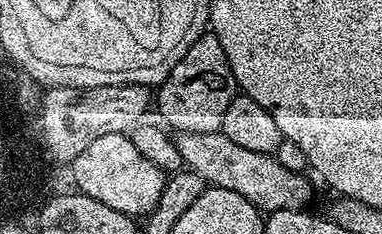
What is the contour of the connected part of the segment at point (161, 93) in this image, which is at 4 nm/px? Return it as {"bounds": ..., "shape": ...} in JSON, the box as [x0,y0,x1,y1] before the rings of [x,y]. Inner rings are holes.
{"bounds":[155,33,239,133],"shape":[[[206,33],[195,41],[186,55],[171,69],[169,76],[155,91],[155,111],[162,115],[164,126],[180,133],[215,133],[223,125],[223,113],[227,105],[239,93],[227,53],[219,45],[219,37]]]}

